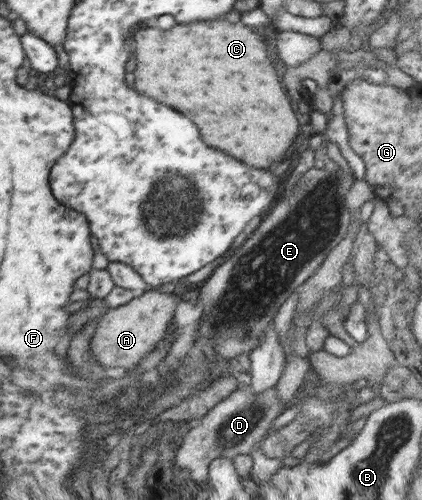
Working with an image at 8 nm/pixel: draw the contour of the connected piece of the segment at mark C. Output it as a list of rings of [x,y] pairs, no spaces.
[[[227,19],[175,25],[169,31],[141,29],[135,35],[135,91],[145,97],[155,97],[155,101],[171,105],[175,111],[191,117],[207,145],[239,157],[239,161],[254,169],[269,168],[271,163],[281,161],[283,153],[293,147],[299,122],[279,83],[275,67],[267,59],[265,43],[259,37],[259,33],[243,23],[229,23]]]

